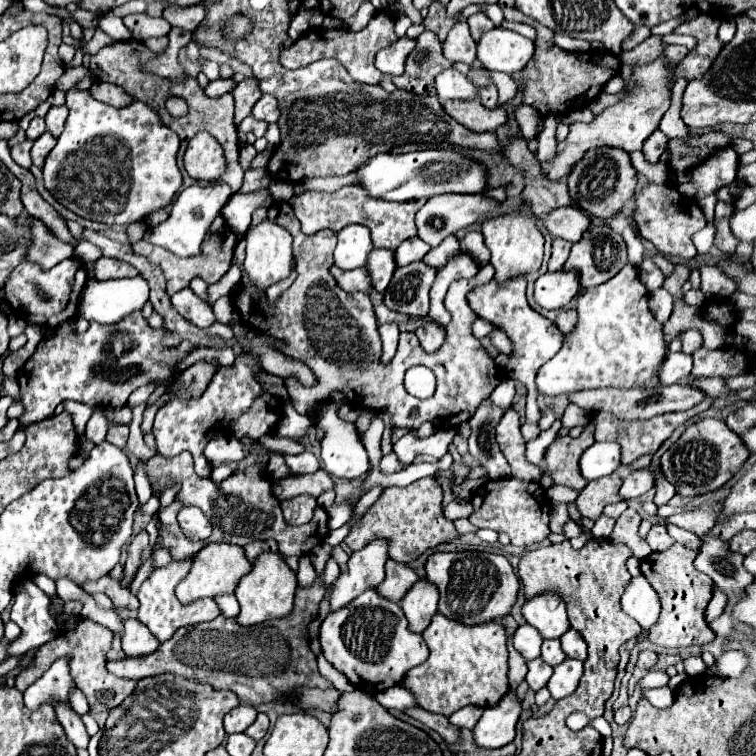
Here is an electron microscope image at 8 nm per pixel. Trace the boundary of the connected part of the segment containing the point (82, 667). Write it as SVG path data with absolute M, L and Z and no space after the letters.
M82 620L78 622L78 626L70 632L62 632L58 638L54 638L52 642L44 644L38 654L34 656L32 664L22 670L16 676L16 688L18 690L26 690L50 664L52 660L60 658L60 656L70 656L70 670L72 670L72 678L76 688L80 688L90 704L90 712L102 712L102 710L112 710L116 708L136 686L134 680L126 680L126 678L118 678L114 674L110 674L106 670L106 652L110 650L110 642L112 642L112 632L96 622L90 620Z

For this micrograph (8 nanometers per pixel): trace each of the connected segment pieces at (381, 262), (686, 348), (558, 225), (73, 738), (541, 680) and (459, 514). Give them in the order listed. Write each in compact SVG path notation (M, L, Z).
M372 250L370 258L366 260L366 270L370 274L370 284L372 290L376 292L384 292L386 286L392 280L392 274L396 270L394 264L394 252L392 250Z
M686 330L682 334L682 352L684 354L694 354L700 346L702 346L700 330Z
M568 206L550 212L544 226L552 236L564 238L568 242L578 242L578 238L582 238L582 234L590 228L590 216L586 216L576 206Z
M54 700L52 702L54 710L56 710L56 720L60 722L60 726L64 728L68 740L76 746L76 748L88 748L88 734L86 734L86 728L84 728L84 722L82 718L66 704L66 702L58 702Z
M536 658L536 660L530 660L528 662L528 674L526 674L526 682L528 686L536 692L540 688L544 688L548 684L552 676L552 666L548 666L542 658Z
M452 500L446 508L444 508L444 516L448 520L458 520L458 518L468 518L472 514L472 506L468 500Z

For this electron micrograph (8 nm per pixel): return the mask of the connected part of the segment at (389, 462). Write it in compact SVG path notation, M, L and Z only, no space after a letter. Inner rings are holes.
M388 454L380 460L380 472L382 474L394 474L400 470L400 462L396 458L396 454Z

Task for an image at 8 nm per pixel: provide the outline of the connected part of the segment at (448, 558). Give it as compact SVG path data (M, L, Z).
M436 552L426 562L426 578L438 588L438 612L466 626L496 622L512 612L520 582L510 562L486 552Z

